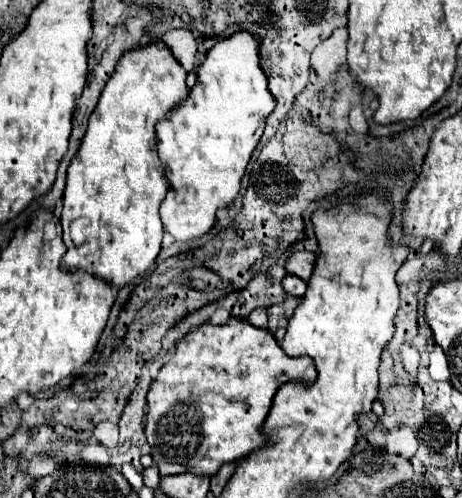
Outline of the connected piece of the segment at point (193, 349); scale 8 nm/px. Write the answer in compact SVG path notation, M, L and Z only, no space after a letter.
M230 317L224 325L210 321L190 331L174 351L174 357L160 369L148 391L146 437L160 475L196 473L212 477L224 463L234 463L252 453L264 441L262 425L268 417L276 391L288 381L312 383L316 367L310 357L288 357L268 329L250 325L246 319Z

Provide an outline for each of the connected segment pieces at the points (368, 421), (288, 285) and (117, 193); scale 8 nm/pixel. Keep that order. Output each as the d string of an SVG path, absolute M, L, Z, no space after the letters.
M370 411L368 415L360 415L360 419L356 419L358 427L360 427L360 435L364 435L366 431L372 431L378 425L378 417Z
M288 273L288 275L282 279L282 289L284 289L288 295L300 299L300 297L304 297L304 293L306 293L306 283L304 283L300 277Z
M150 41L144 47L132 49L120 59L112 79L106 83L96 111L92 111L86 135L72 163L68 165L68 179L62 203L62 229L68 247L62 257L62 269L92 269L92 275L110 281L114 289L124 287L136 277L152 271L162 243L162 221L158 215L160 203L168 193L168 179L156 151L156 123L172 111L176 103L188 97L186 71L176 61L164 41Z

